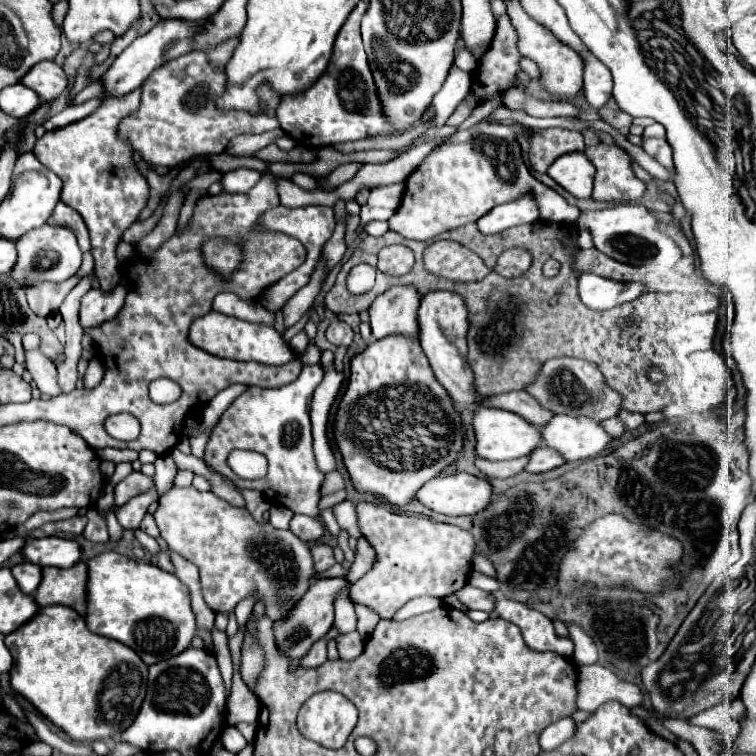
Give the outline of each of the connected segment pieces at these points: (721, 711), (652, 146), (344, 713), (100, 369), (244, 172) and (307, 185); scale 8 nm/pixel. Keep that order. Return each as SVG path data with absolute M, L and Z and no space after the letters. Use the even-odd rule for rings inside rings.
M720 704L720 706L714 706L714 708L706 710L706 712L700 712L698 716L690 718L690 722L696 724L696 726L712 728L712 730L724 734L728 740L734 740L740 734L740 722L736 722L728 716L728 706L726 704Z
M644 136L644 150L658 160L662 166L666 166L668 170L672 168L672 148L666 142L666 138L648 138Z
M318 692L298 712L298 730L304 738L326 748L342 748L358 720L356 706L338 692Z
M95 357L89 361L89 365L84 374L84 387L90 389L95 387L100 383L103 378L105 367L104 362L100 360L99 357Z
M236 168L236 170L230 170L226 172L222 178L220 178L220 184L222 184L222 190L224 192L246 192L250 190L258 180L260 180L260 172L258 170L250 170L250 168Z
M297 173L292 176L291 180L301 188L307 190L317 189L316 180L311 175L302 175Z

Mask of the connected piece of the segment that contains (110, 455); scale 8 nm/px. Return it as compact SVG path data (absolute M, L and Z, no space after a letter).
M104 448L96 451L101 460L112 461L116 464L121 462L133 462L138 459L138 452L132 449Z

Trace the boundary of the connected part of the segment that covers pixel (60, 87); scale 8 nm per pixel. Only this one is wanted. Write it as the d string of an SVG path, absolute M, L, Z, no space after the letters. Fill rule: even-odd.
M42 62L24 76L22 84L34 88L44 102L52 102L68 88L68 78L56 62Z

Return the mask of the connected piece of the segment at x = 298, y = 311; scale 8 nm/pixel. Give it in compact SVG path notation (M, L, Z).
M318 264L316 272L314 272L314 276L310 280L310 284L304 286L302 290L298 290L294 294L294 298L282 308L282 312L284 312L284 326L286 328L294 326L308 312L308 308L312 306L314 298L320 292L320 288L322 288L322 264Z

